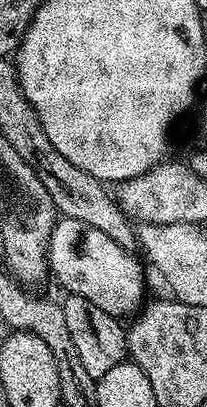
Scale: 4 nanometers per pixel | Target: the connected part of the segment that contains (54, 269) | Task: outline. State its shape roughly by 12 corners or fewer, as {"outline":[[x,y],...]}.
{"outline":[[61,217],[52,280],[118,319],[146,300],[142,262]]}

